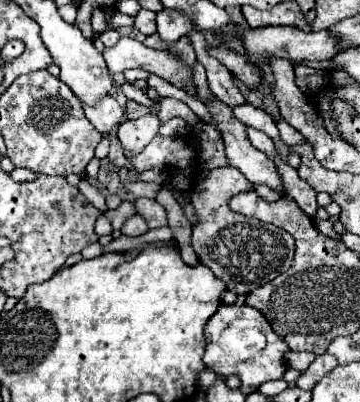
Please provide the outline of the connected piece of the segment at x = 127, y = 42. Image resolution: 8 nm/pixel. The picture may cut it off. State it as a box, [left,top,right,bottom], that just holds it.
[103,35,195,89]

